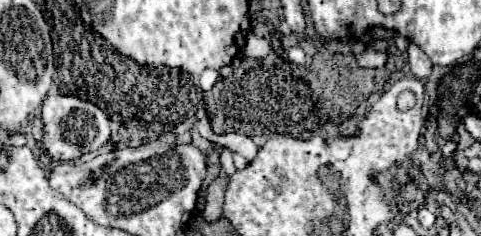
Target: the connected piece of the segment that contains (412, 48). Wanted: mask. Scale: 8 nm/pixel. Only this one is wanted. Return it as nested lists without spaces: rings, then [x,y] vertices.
[[[411,43],[409,45],[409,49],[407,49],[407,53],[409,53],[409,67],[411,67],[411,71],[415,73],[415,77],[417,79],[425,79],[425,77],[429,77],[429,73],[431,73],[431,67],[433,67],[433,63],[431,63],[431,59],[415,45],[415,43]]]

